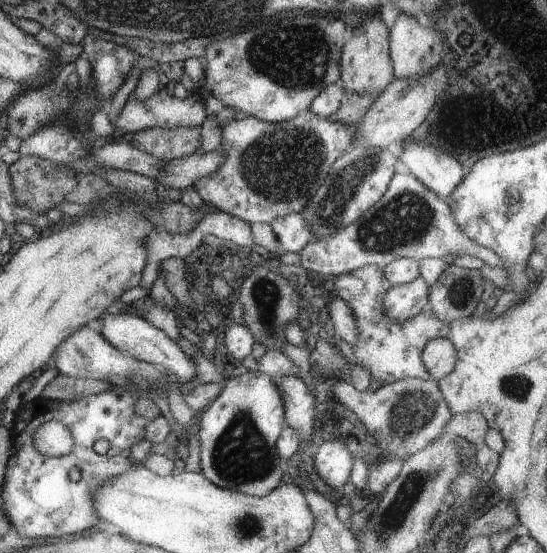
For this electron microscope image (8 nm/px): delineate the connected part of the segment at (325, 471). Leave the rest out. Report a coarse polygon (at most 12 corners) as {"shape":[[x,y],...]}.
{"shape":[[324,441],[314,471],[341,493],[354,457],[344,443]]}

